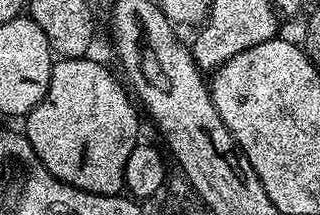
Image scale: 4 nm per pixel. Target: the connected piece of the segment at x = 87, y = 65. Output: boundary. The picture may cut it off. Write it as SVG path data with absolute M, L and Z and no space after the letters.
M93 57L57 59L53 65L51 81L45 98L39 100L23 119L25 123L23 134L35 149L42 165L55 178L62 179L67 185L78 187L87 193L122 194L127 157L131 157L131 149L135 149L139 142L139 136L137 136L138 108L130 92L123 86L122 80L118 79L103 64L96 63Z

